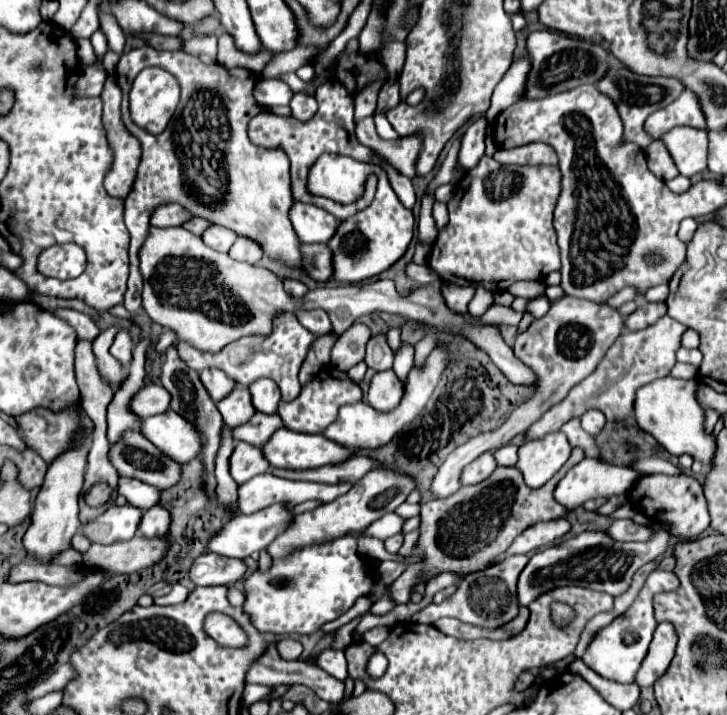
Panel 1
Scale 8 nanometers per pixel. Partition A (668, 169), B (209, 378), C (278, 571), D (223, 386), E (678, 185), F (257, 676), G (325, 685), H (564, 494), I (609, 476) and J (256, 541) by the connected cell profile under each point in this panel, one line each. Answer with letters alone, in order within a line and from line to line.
A
B D
C
E
F G
H I
J

